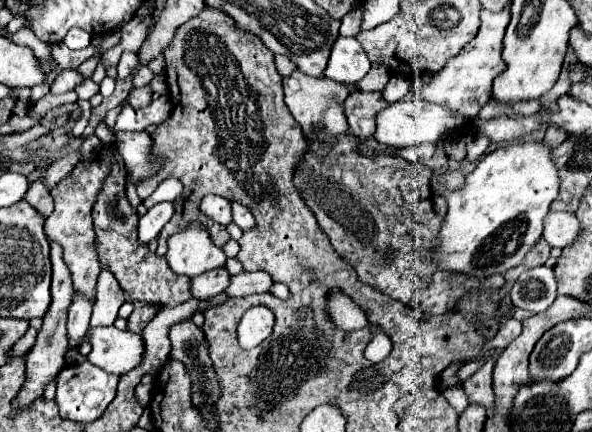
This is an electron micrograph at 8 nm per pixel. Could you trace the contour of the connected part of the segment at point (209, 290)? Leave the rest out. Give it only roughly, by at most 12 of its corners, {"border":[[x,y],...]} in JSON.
{"border":[[226,267],[192,279],[192,295],[208,299],[230,285]]}

